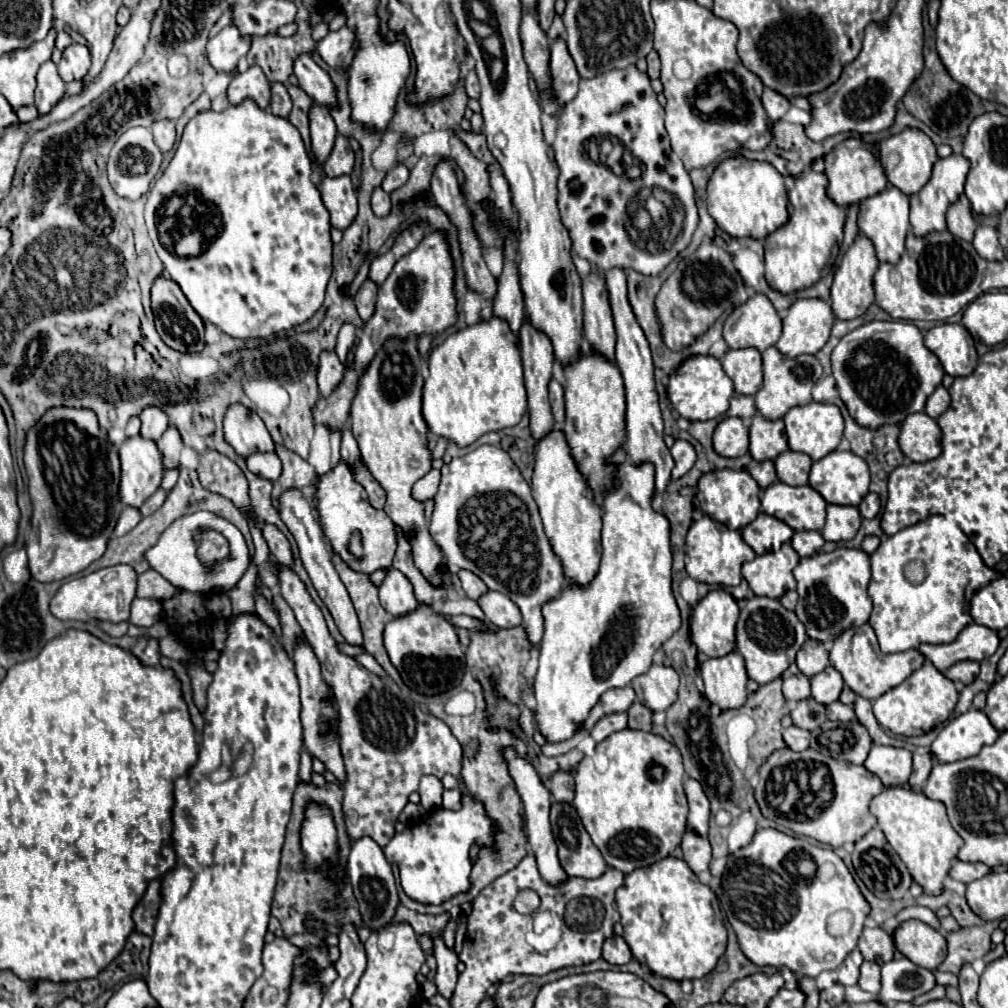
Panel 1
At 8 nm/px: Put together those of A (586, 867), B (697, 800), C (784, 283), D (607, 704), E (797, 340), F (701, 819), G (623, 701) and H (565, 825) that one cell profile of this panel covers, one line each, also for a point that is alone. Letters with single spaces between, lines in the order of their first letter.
A H
B F
C
D G
E

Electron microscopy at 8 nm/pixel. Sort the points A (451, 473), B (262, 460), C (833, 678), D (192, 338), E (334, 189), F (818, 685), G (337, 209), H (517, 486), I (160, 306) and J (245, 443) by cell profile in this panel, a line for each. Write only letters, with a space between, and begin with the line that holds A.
A H
B
C F
D I
E G
J

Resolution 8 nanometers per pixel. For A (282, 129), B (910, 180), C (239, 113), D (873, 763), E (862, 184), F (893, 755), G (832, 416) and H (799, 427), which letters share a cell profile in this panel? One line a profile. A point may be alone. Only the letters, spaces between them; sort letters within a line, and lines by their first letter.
A C
B
D F
E
G H

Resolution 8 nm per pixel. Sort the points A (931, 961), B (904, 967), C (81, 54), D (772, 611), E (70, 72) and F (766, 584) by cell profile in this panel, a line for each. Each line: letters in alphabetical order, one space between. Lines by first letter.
A
B
C E
D
F

